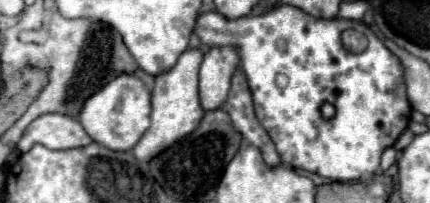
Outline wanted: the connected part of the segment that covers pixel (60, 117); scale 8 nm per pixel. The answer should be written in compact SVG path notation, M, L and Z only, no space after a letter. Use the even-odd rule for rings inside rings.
M42 114L26 128L16 148L26 152L34 144L42 144L50 150L70 150L88 146L90 142L92 138L84 132L76 118L66 114Z

